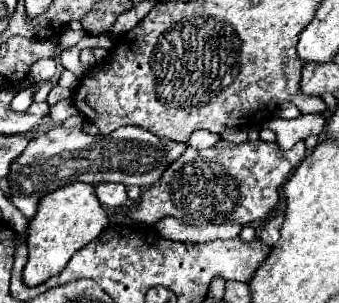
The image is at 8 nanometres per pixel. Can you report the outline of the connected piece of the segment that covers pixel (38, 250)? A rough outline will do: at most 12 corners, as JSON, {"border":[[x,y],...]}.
{"border":[[92,185],[44,195],[28,223],[26,287],[108,227]]}

